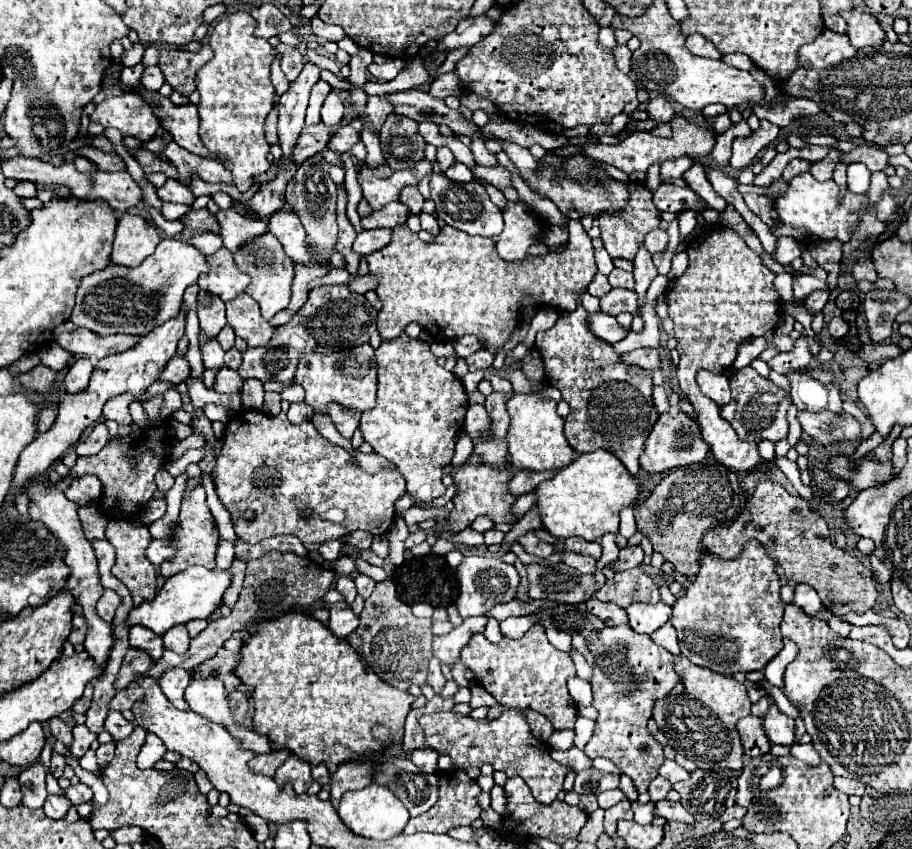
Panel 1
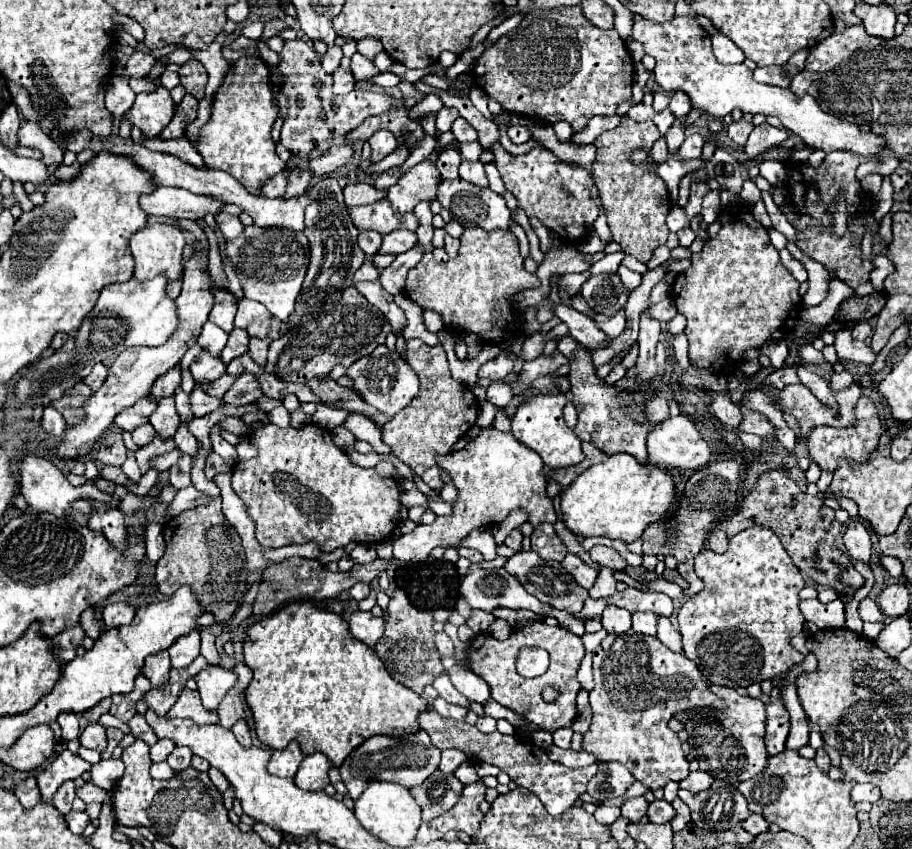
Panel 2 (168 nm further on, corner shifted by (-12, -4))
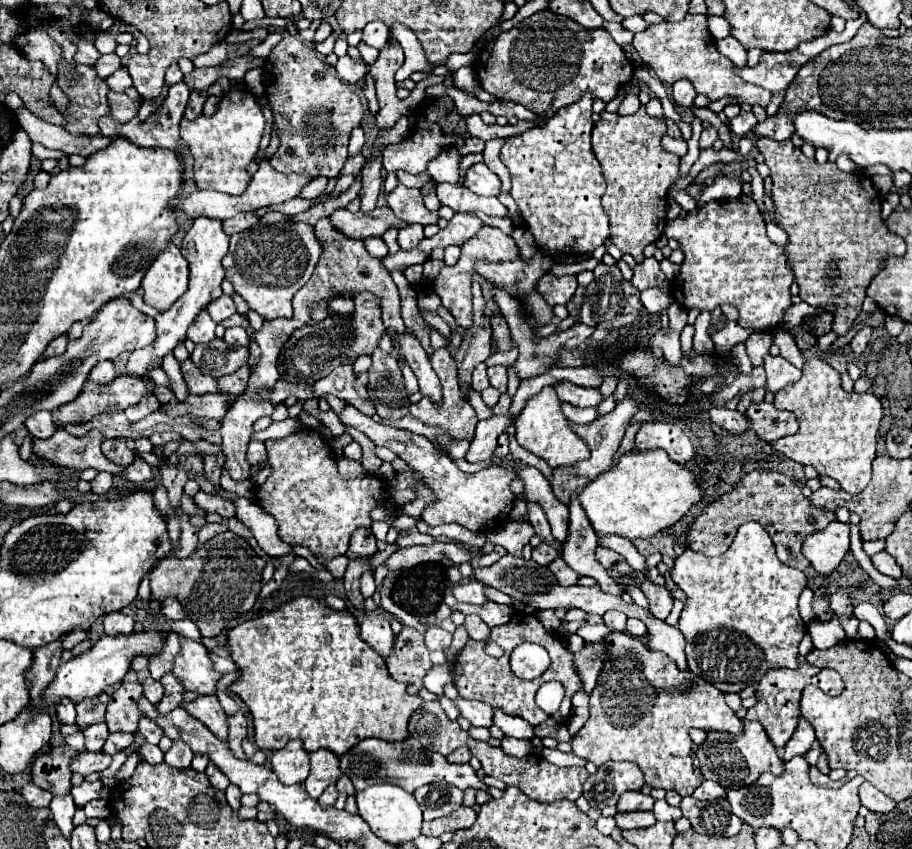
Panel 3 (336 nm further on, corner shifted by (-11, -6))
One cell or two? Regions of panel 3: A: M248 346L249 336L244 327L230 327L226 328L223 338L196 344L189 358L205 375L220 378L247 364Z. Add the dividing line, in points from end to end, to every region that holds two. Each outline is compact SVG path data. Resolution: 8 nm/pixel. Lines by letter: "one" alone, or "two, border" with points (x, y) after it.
A: two, border (223, 338), (231, 346), (247, 346)

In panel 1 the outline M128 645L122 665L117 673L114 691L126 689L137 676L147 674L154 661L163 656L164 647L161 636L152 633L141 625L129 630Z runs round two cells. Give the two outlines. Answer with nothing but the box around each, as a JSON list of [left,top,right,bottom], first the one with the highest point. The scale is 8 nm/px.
[[128,625,164,662],[114,649,154,691]]

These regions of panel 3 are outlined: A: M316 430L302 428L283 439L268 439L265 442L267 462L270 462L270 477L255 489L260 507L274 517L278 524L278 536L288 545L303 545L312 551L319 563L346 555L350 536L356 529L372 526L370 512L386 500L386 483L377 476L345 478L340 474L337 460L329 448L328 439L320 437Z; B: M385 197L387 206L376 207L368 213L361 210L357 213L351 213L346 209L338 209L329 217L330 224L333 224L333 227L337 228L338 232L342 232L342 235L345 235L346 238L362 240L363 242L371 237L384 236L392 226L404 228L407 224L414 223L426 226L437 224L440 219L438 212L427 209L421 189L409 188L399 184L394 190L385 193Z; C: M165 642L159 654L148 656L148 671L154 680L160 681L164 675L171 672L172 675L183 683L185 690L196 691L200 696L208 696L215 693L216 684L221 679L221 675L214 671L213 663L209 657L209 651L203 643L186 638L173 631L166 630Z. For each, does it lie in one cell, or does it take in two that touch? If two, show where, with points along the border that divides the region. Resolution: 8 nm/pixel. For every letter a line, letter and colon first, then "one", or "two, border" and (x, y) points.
A: one
B: two, border (386, 206), (396, 215), (406, 224)
C: two, border (179, 635), (179, 652), (173, 659), (171, 671)

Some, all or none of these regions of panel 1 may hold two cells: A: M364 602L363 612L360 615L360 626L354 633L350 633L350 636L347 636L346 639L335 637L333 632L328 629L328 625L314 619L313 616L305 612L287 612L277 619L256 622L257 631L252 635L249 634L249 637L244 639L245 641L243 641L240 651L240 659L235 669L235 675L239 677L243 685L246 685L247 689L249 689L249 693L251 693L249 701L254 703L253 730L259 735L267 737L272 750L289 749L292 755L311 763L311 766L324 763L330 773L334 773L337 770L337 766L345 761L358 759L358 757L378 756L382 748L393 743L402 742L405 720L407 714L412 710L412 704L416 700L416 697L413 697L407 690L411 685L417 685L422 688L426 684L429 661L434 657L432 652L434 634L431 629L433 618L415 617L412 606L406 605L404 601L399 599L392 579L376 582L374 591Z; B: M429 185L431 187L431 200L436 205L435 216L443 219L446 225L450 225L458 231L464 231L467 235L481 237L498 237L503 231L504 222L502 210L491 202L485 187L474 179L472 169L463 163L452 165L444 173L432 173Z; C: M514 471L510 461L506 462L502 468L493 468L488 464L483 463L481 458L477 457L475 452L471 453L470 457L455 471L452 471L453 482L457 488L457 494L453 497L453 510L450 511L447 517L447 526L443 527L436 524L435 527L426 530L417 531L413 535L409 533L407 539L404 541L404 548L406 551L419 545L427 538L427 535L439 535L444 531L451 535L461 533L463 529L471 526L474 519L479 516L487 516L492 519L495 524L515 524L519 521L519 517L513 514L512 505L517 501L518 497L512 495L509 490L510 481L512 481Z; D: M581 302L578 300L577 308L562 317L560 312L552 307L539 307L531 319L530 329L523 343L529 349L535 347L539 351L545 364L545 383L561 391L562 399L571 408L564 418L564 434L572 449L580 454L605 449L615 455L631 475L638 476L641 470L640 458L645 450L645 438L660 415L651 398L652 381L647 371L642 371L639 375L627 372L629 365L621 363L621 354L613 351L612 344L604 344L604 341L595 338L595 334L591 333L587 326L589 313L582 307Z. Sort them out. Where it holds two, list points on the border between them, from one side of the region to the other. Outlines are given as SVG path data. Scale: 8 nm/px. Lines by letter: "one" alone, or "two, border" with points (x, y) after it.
A: two, border (346, 639), (377, 675), (388, 684), (406, 690)
B: two, border (442, 173), (456, 182), (469, 182), (471, 179)
C: one
D: two, border (560, 316), (551, 326), (541, 330), (535, 336), (534, 346)

